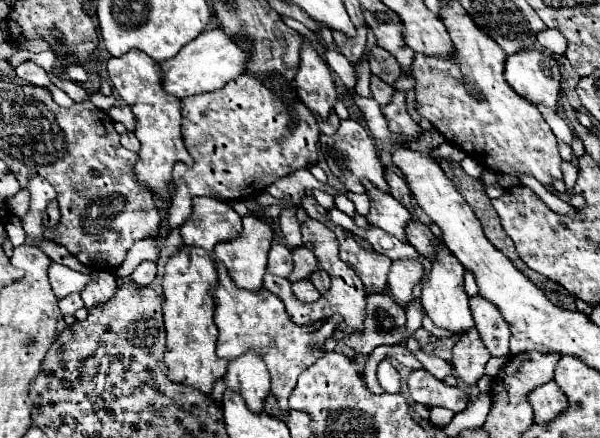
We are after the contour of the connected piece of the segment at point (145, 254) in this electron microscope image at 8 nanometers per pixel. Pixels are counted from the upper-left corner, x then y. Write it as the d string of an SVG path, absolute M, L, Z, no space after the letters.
M154 232L152 236L148 236L146 240L134 244L134 248L130 248L126 260L124 260L122 266L116 270L116 274L118 274L120 278L128 278L128 276L134 272L134 268L136 268L140 262L144 262L144 260L152 260L152 262L158 260L158 256L160 256L158 244L156 244L158 234L160 234L160 232Z

